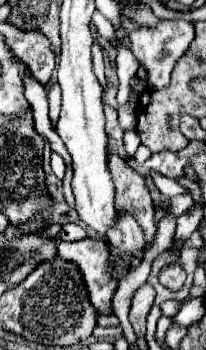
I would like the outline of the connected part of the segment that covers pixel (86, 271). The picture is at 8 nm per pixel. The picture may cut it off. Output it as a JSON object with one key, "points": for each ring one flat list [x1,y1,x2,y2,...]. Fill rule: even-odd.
{"points":[[81,239,73,243,59,243,59,257,73,263,85,281,89,301,101,311,101,315,113,313,111,301,117,281,107,273,107,261,109,261,109,245,103,243,101,239]]}

